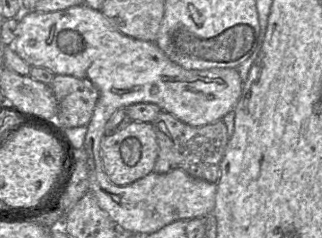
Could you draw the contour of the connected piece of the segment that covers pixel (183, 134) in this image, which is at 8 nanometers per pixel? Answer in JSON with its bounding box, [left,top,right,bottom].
[152,110,229,183]

